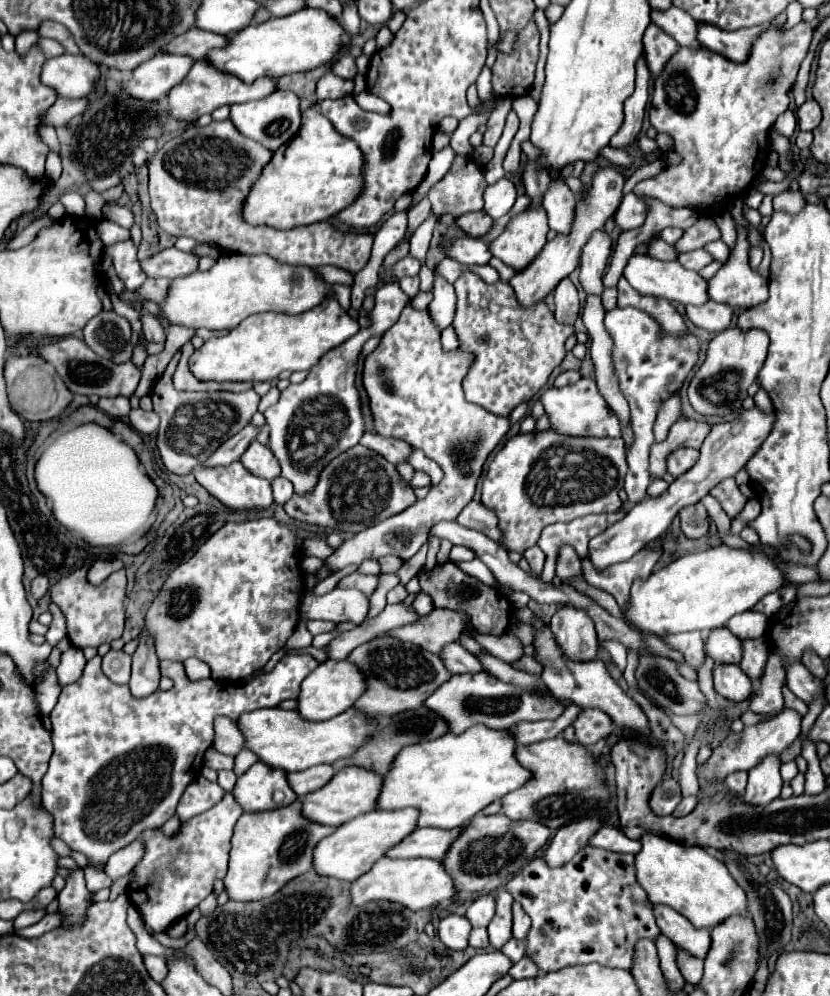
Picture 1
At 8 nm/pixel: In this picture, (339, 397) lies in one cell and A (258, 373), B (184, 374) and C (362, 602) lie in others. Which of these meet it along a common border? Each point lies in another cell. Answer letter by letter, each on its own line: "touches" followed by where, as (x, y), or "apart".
A: touches (333, 349)
B: apart
C: apart

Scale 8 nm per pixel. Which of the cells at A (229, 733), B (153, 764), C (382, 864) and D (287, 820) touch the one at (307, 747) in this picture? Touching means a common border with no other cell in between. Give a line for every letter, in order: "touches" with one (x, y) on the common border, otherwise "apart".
A: touches (239, 732)
B: touches (254, 710)
C: apart
D: apart

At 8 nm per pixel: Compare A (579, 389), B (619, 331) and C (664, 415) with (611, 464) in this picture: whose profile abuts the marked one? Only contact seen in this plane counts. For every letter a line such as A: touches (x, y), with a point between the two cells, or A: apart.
A: touches (584, 435)
B: touches (627, 467)
C: apart

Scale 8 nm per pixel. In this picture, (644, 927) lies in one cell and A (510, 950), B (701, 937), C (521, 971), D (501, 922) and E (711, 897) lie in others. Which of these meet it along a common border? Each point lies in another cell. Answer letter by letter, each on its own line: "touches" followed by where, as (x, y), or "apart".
A: touches (525, 947)
B: touches (655, 919)
C: touches (534, 962)
D: touches (509, 894)
E: touches (639, 883)

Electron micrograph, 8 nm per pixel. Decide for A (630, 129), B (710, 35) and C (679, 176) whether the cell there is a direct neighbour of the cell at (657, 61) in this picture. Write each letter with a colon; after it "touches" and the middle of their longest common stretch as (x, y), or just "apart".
A: touches (647, 63)
B: apart
C: touches (666, 63)

